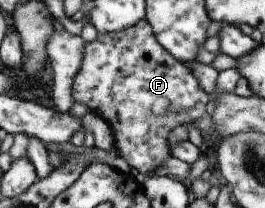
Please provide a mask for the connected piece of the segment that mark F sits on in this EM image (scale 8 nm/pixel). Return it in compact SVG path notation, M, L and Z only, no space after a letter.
M145 19L137 21L127 29L110 33L97 33L93 41L84 42L83 59L79 71L71 79L72 103L77 102L87 107L105 121L111 129L113 145L117 149L117 157L127 167L148 177L161 176L161 165L171 158L167 137L175 127L195 123L205 113L207 94L199 86L193 73L175 60L161 45L156 42L153 31Z

